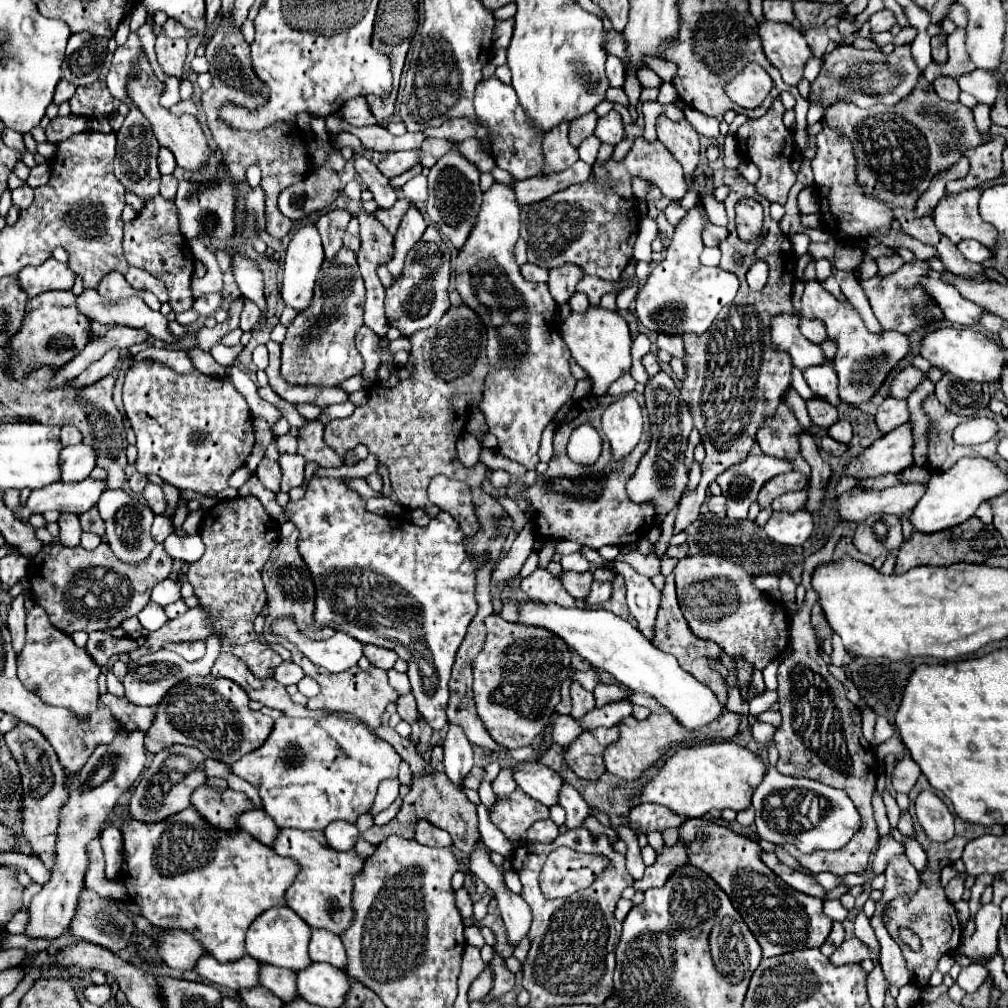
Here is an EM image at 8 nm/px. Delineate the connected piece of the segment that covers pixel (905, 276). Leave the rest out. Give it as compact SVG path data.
M913 261L913 263L905 263L899 271L887 275L887 277L873 277L873 279L861 279L857 277L859 285L863 287L869 305L877 317L877 321L881 323L881 327L885 331L899 331L899 333L911 333L917 327L923 327L927 323L931 323L933 319L941 319L941 309L937 309L933 305L933 301L925 301L925 295L919 295L917 289L917 279L921 275L927 275L929 265L925 261Z

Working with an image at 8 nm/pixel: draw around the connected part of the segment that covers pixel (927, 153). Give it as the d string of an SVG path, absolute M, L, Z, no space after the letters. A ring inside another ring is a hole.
M919 77L915 89L893 107L875 105L871 109L859 109L851 103L835 103L825 111L823 117L829 129L839 131L839 135L851 141L857 165L857 185L865 191L865 195L891 205L895 219L901 223L901 229L909 233L913 239L919 239L921 243L935 247L939 259L951 273L975 281L991 281L985 275L983 265L963 259L955 243L949 243L949 239L941 239L941 235L937 235L933 219L929 219L929 215L921 219L915 217L915 203L919 195L929 187L931 177L957 163L963 157L965 149L975 149L983 143L983 135L977 129L969 107L961 103L941 101L933 91L933 85L925 77ZM935 105L937 109L943 109L953 117L957 115L957 137L951 135L951 125L937 117L937 113L919 113L921 107Z

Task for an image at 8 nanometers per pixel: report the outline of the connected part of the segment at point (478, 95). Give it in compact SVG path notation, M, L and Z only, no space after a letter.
M497 77L479 81L475 89L475 113L481 125L489 131L491 137L491 155L497 161L497 167L509 171L515 179L535 177L545 167L543 157L543 131L533 127L529 117L523 113L517 93L511 85L503 85Z

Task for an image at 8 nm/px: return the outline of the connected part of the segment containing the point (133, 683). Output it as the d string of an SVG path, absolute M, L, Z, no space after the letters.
M211 633L207 637L207 655L195 663L185 663L183 657L179 657L177 653L159 649L155 653L147 653L143 655L139 661L131 661L129 663L129 671L123 679L123 687L125 687L125 697L133 703L133 705L157 705L161 701L161 695L165 695L165 691L169 691L169 687L177 685L181 679L187 679L189 675L209 675L215 659L221 653L221 645L219 645L219 637L215 633Z

